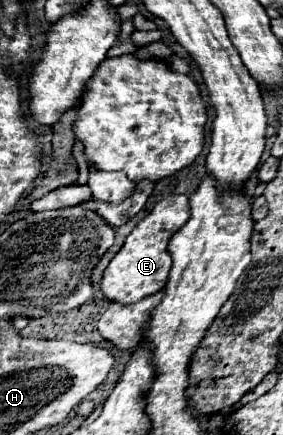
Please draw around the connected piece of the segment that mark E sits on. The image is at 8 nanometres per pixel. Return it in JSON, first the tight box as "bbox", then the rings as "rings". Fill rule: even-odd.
{"bbox":[101,196,189,304],"rings":[[[169,196],[155,204],[155,208],[135,226],[127,236],[123,248],[115,254],[101,278],[101,292],[119,304],[133,304],[145,296],[151,296],[167,284],[171,270],[171,256],[167,244],[171,236],[189,220],[189,198],[187,196]]]}

